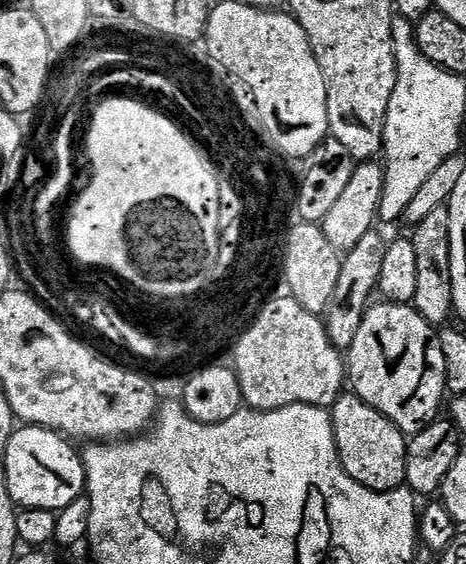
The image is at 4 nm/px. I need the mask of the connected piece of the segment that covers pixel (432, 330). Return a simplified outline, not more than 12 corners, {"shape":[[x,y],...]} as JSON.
{"shape":[[375,301],[345,352],[360,395],[410,437],[448,394],[436,328]]}

